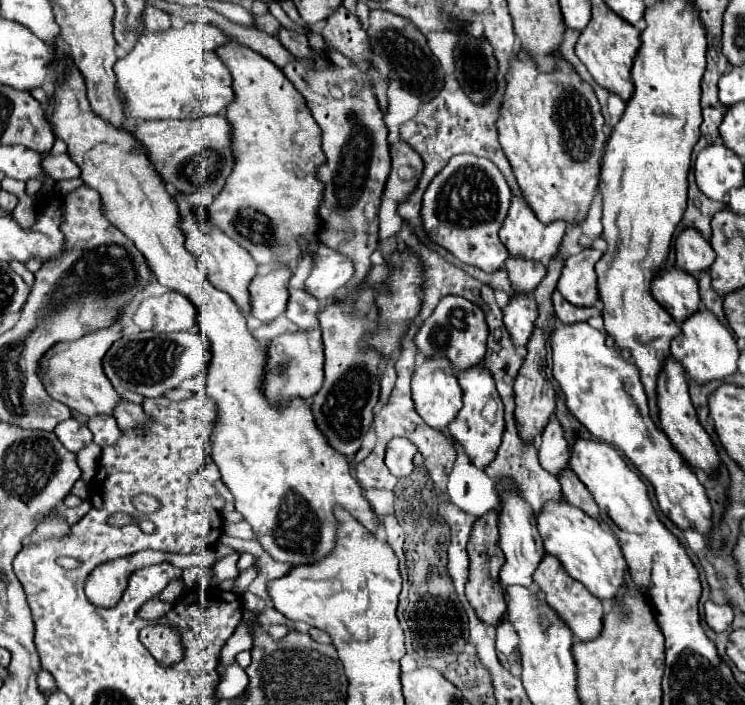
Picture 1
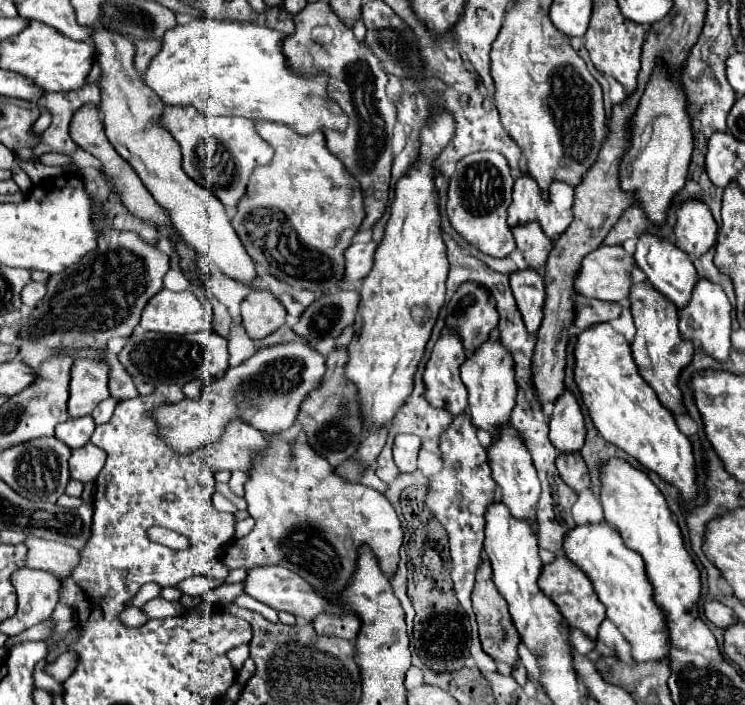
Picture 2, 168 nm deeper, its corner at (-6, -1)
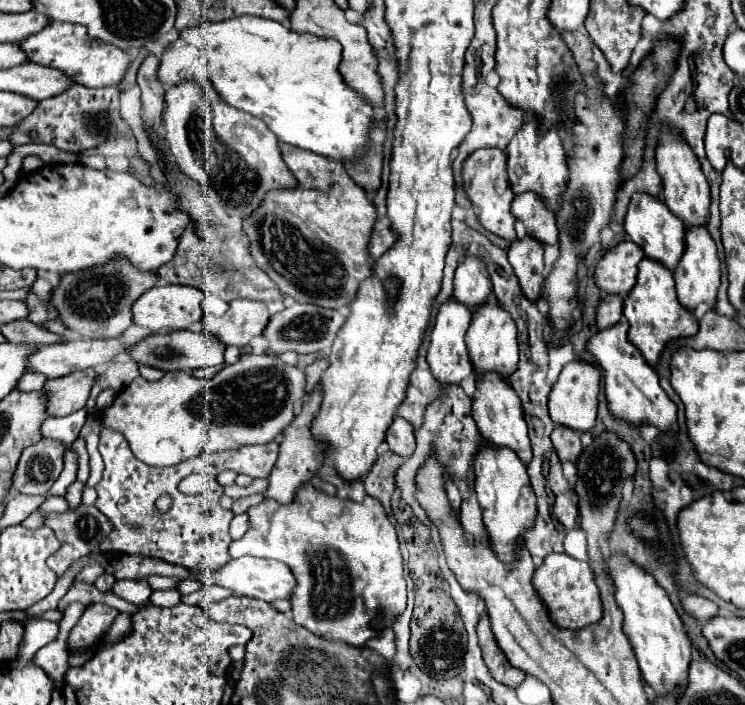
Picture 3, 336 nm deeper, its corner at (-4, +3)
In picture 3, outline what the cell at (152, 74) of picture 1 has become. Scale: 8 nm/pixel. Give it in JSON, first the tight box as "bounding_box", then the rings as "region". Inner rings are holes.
{"bounding_box":[159,15,375,165],"region":[[[245,15],[181,31],[179,39],[173,41],[161,57],[159,81],[165,87],[187,79],[195,79],[201,87],[205,81],[211,81],[225,103],[263,119],[281,143],[313,151],[345,165],[355,163],[359,155],[365,153],[375,115],[373,107],[357,91],[345,85],[339,73],[339,63],[341,45],[335,39],[323,39],[311,33],[295,33],[273,19]]]}

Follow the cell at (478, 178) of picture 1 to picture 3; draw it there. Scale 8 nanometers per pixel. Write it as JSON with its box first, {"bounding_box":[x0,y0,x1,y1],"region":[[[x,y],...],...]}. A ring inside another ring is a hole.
{"bounding_box":[463,149,515,241],"region":[[[477,149],[473,155],[467,157],[463,163],[463,183],[467,189],[467,197],[479,207],[479,221],[495,235],[503,237],[505,241],[515,241],[515,217],[511,213],[513,191],[509,191],[509,179],[505,175],[505,151],[501,149]]]}

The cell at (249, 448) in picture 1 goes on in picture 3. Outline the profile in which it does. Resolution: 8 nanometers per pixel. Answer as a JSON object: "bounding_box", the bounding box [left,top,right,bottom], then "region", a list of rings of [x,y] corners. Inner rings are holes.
{"bounding_box":[229,483,407,647],"region":[[[307,483],[297,491],[293,503],[281,505],[273,503],[273,499],[265,499],[247,513],[253,527],[239,541],[231,543],[229,555],[232,559],[243,555],[265,557],[289,565],[293,577],[297,579],[297,587],[289,599],[293,621],[297,625],[309,629],[321,639],[343,641],[351,647],[365,647],[369,639],[379,637],[379,633],[387,627],[385,621],[395,621],[405,611],[407,591],[399,539],[393,523],[387,519],[387,513],[377,499],[367,495],[363,503],[357,503],[337,495],[325,495]],[[375,617],[381,617],[381,621],[371,623]]]}

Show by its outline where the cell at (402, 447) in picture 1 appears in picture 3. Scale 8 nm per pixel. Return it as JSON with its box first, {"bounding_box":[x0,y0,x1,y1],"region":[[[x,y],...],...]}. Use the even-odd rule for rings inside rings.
{"bounding_box":[385,415,415,457],"region":[[[399,415],[393,419],[393,423],[389,425],[387,437],[385,437],[389,449],[401,457],[409,457],[415,449],[415,433],[413,433],[413,425],[405,419],[399,419]]]}

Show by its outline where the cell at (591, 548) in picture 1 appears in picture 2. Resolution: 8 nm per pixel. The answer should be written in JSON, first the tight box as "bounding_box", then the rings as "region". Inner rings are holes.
{"bounding_box":[563,521,667,661],"region":[[[605,521],[577,525],[563,539],[565,557],[577,565],[593,583],[599,601],[607,609],[607,617],[617,625],[623,637],[631,643],[635,661],[667,659],[667,627],[663,611],[653,601],[653,589],[645,575],[643,559],[631,551],[619,533]]]}

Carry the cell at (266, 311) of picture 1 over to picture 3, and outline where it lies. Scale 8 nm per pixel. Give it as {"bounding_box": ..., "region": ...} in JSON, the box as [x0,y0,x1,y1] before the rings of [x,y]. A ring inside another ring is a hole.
{"bounding_box":[205,299,269,347],"region":[[[235,299],[229,303],[225,315],[205,315],[205,333],[213,335],[225,347],[245,347],[249,341],[263,333],[269,323],[269,311],[259,301]]]}

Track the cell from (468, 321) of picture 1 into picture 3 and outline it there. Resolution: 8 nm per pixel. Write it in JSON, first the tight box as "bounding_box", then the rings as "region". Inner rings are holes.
{"bounding_box":[455,257,491,309],"region":[[[465,257],[455,271],[455,299],[475,309],[485,303],[491,293],[491,279],[487,267],[477,257]]]}

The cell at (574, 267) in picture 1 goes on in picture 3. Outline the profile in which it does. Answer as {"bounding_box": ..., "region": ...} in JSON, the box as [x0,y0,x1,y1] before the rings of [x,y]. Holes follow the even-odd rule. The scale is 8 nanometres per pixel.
{"bounding_box":[595,239,643,295],"region":[[[631,239],[621,241],[611,247],[605,257],[599,261],[595,279],[603,293],[627,295],[637,279],[637,263],[643,259],[641,247]]]}

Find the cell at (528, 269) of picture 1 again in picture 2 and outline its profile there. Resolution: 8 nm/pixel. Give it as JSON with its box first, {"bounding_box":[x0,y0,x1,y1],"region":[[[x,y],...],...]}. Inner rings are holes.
{"bounding_box":[513,223,553,271],"region":[[[527,223],[527,225],[515,227],[513,235],[515,235],[517,249],[523,251],[523,259],[527,263],[527,267],[543,271],[547,257],[549,257],[549,251],[553,249],[553,243],[541,231],[539,223]]]}

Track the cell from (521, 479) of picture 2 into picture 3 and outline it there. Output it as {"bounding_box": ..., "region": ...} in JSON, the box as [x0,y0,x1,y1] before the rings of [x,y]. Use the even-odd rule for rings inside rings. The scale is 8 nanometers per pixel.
{"bounding_box":[473,375,531,463],"region":[[[485,375],[481,383],[475,383],[475,393],[473,393],[473,419],[481,431],[481,437],[499,445],[499,447],[511,447],[517,451],[519,459],[523,463],[531,461],[531,443],[527,437],[527,423],[523,419],[523,409],[521,409],[521,399],[513,391],[511,383],[505,383],[505,379],[497,379],[497,375]]]}

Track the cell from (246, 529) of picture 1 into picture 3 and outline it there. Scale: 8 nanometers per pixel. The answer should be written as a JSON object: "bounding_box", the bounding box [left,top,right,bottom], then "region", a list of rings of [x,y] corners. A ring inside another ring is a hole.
{"bounding_box":[231,515,249,539],"region":[[[235,515],[231,521],[231,537],[241,539],[249,531],[249,517],[247,515]]]}

